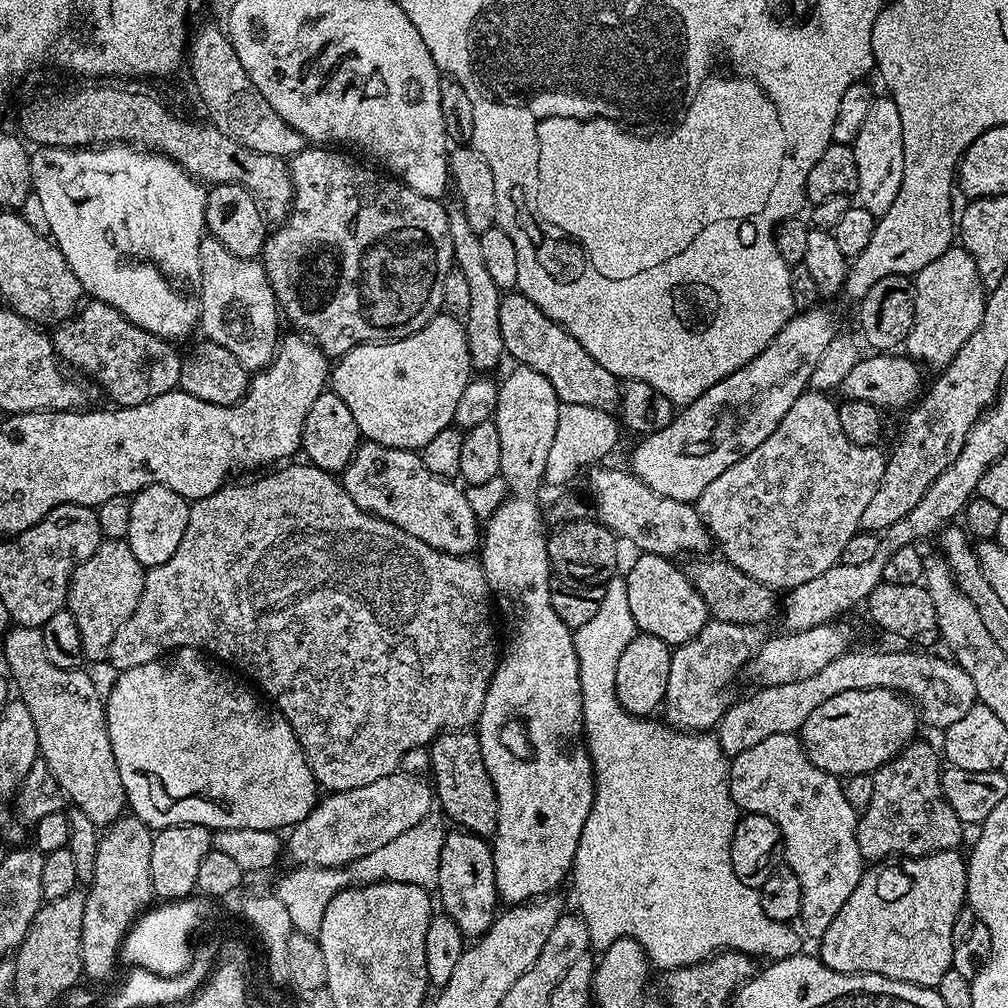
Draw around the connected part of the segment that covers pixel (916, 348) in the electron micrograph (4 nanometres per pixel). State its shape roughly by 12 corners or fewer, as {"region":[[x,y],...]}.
{"region":[[964,247],[916,273],[907,355],[943,370],[982,322]]}

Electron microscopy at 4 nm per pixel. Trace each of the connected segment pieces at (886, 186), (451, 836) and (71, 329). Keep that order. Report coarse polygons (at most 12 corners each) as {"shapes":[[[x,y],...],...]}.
{"shapes":[[[877,95],[851,146],[859,207],[877,218],[902,186],[902,118]],[[452,830],[435,891],[461,936],[498,915],[492,845]],[[89,299],[51,337],[113,405],[179,385],[177,345]]]}

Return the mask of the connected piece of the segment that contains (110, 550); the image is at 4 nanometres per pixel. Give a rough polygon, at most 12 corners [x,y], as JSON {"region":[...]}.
{"region":[[101,539],[74,570],[66,610],[103,661],[138,610],[144,565]]}

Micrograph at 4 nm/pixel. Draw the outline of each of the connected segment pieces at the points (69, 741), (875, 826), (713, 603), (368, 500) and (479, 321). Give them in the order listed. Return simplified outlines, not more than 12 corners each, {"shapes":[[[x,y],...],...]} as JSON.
{"shapes":[[[39,628],[2,638],[64,795],[107,826],[128,799],[106,700]],[[906,745],[871,773],[865,861],[961,847],[942,760]],[[723,558],[686,571],[711,619],[764,626],[773,588]],[[361,443],[344,468],[362,510],[472,556],[482,524],[419,451]],[[447,201],[452,262],[466,274],[462,318],[470,362],[488,374],[506,356],[502,290],[486,271],[480,233]]]}

